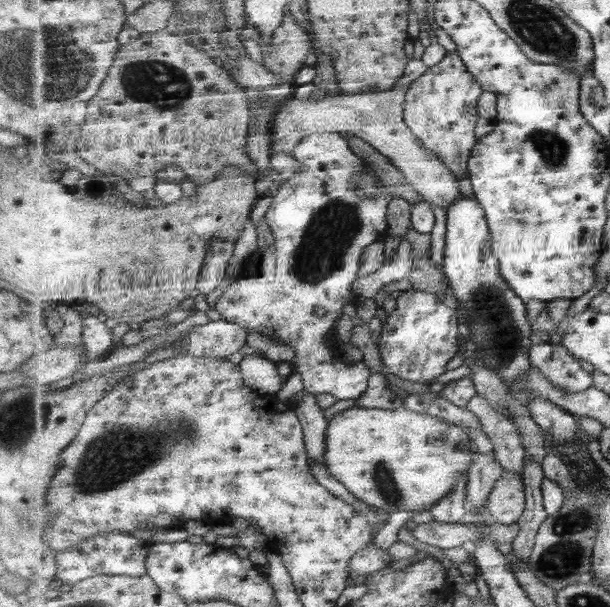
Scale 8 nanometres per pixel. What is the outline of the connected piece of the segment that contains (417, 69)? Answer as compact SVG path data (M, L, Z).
M411 59L409 65L406 67L405 75L394 86L392 90L386 92L377 93L364 93L364 94L345 94L341 93L337 96L326 96L322 100L312 100L306 98L299 100L294 97L294 94L290 96L290 100L274 112L272 127L270 133L272 133L272 154L279 152L286 152L294 154L296 145L300 144L300 141L308 135L314 133L323 132L346 132L352 133L358 138L368 142L374 149L384 156L390 159L390 162L397 166L406 176L408 182L418 190L418 193L423 197L423 201L431 203L432 205L440 206L444 210L450 210L450 206L457 202L461 198L460 186L458 186L458 180L452 170L440 158L437 154L428 150L425 143L414 134L413 130L407 125L405 120L405 99L406 92L409 90L410 85L418 80L429 69L422 60Z

